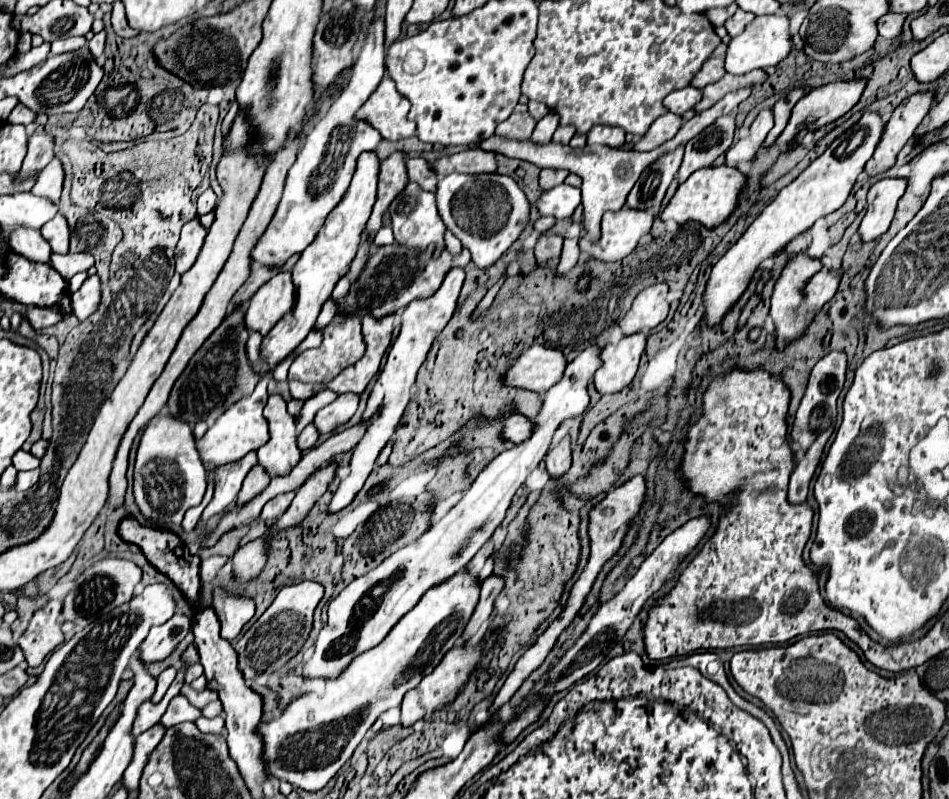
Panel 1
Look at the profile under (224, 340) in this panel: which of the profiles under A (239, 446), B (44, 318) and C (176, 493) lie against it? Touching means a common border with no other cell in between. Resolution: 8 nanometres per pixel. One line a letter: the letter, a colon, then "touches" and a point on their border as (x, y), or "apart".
A: touches (236, 401)
B: apart
C: touches (178, 417)

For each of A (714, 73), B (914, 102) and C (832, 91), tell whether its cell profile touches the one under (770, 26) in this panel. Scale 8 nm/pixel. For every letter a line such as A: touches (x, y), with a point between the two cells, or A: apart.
A: touches (724, 59)
B: apart
C: apart

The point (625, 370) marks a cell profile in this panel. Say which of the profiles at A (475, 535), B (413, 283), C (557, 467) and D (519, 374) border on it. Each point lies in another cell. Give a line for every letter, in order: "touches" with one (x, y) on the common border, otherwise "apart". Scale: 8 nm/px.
A: touches (599, 365)
B: apart
C: apart
D: apart

